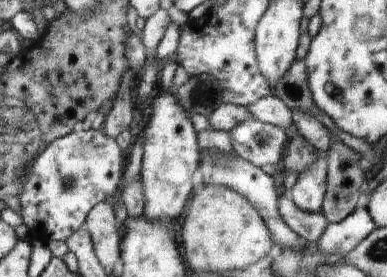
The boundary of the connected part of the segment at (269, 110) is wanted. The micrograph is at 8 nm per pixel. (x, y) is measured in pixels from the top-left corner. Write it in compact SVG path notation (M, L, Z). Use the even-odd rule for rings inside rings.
M276 95L261 98L254 105L248 105L246 110L257 121L268 123L287 132L292 132L292 110Z

